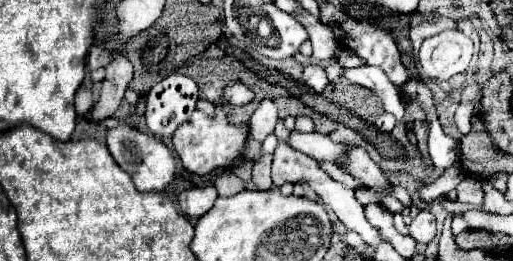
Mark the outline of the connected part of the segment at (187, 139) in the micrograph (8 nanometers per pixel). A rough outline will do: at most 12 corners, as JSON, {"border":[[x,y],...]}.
{"border":[[196,110],[172,136],[184,168],[204,176],[240,158],[246,126]]}

